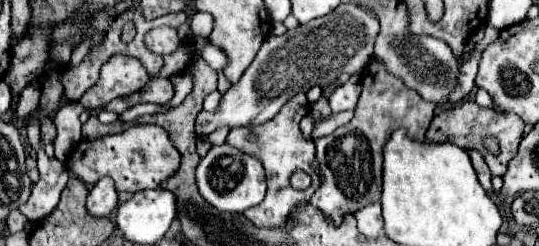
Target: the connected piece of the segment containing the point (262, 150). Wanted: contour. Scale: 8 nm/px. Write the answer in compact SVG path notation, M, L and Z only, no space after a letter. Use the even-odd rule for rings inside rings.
M303 93L291 97L283 109L267 123L261 125L247 125L247 127L233 127L227 135L227 143L231 147L237 147L239 151L259 159L265 167L267 173L267 197L257 205L247 209L243 215L257 227L279 227L279 223L287 221L289 211L299 205L299 203L307 203L311 199L311 195L315 193L317 185L321 185L321 179L317 173L313 173L313 169L309 167L311 159L315 157L315 145L311 139L305 139L299 131L299 121L303 115L309 113L309 101L305 99ZM249 135L249 139L247 139ZM253 135L253 137L251 137ZM295 169L303 169L305 173L311 175L311 187L305 191L297 191L289 185L289 177Z

